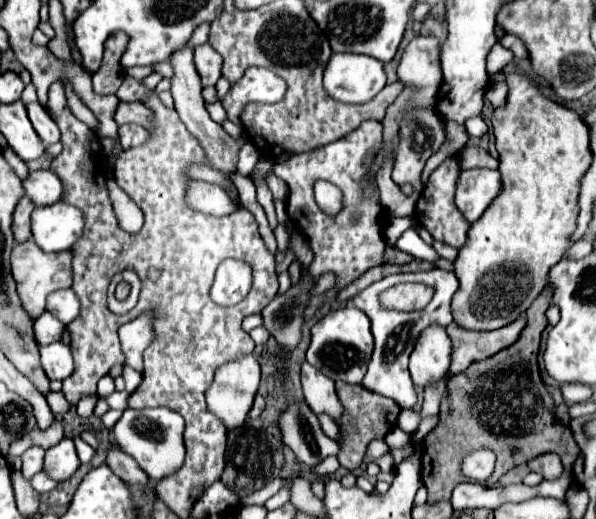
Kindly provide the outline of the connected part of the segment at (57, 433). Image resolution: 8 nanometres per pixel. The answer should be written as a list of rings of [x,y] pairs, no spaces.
[[[54,421],[44,433],[42,433],[42,431],[32,431],[32,433],[30,433],[32,443],[42,445],[44,449],[48,449],[50,445],[56,445],[62,437],[64,437],[64,433],[62,433],[62,425],[60,425],[58,421]]]

